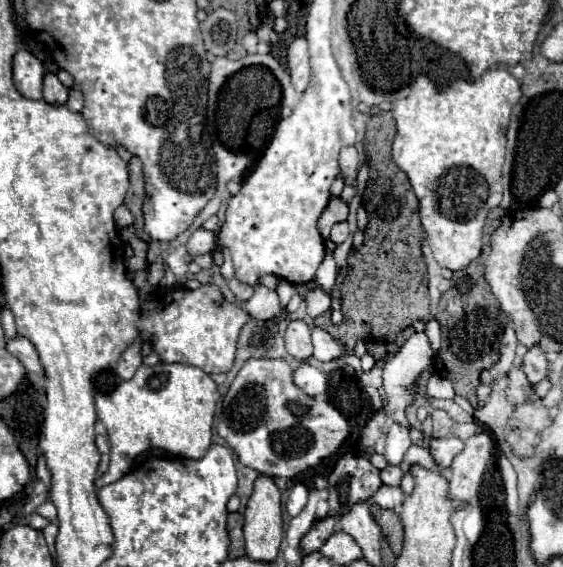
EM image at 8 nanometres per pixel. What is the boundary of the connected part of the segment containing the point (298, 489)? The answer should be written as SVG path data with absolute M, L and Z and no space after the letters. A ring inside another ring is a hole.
M297 484L293 486L291 494L289 494L289 500L287 500L287 512L291 516L297 516L307 504L307 488L303 484Z

